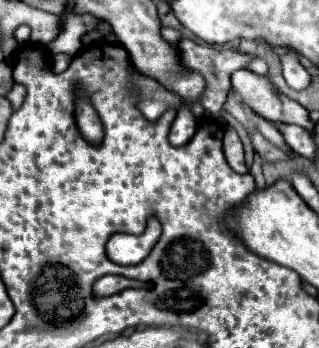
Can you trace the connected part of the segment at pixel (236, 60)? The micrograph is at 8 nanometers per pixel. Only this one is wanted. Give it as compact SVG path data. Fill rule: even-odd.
M180 40L178 50L180 50L180 56L182 56L182 64L188 66L190 70L194 70L194 72L200 72L200 74L204 76L204 80L206 80L206 92L202 94L200 104L204 106L204 110L206 110L212 118L220 120L220 114L222 114L226 96L228 96L228 92L230 92L230 88L232 88L232 84L230 84L232 72L238 70L238 68L242 68L242 66L248 66L248 64L254 60L254 56L252 56L252 54L246 54L246 52L240 52L240 50L232 50L232 48L222 48L222 50L218 50L218 48L214 48L214 46L198 44L198 42L194 42L194 40Z

